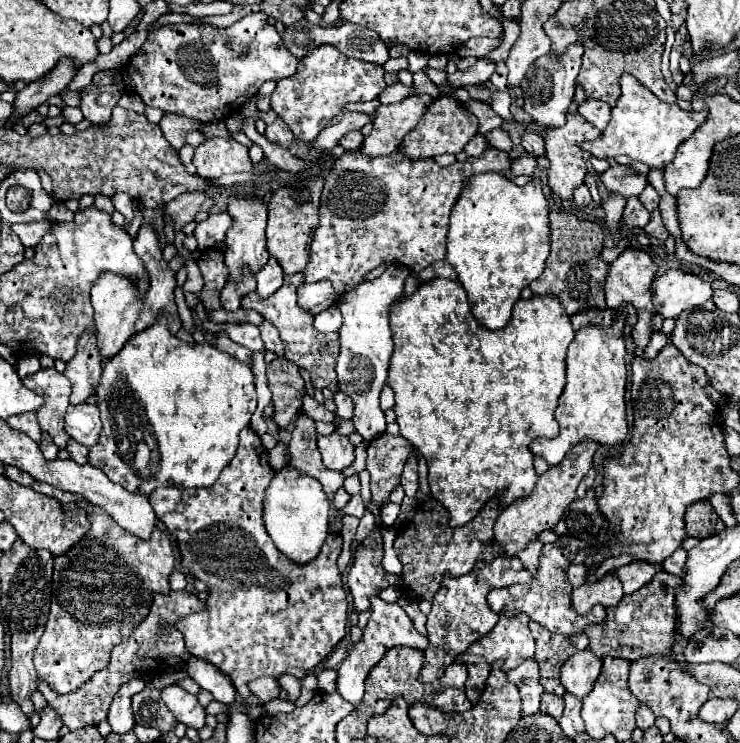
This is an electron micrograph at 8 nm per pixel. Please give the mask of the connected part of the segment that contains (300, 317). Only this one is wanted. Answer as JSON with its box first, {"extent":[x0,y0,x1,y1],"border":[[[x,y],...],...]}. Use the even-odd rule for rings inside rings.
{"extent":[241,286,339,392],"border":[[[281,286],[273,296],[267,300],[261,300],[255,292],[247,294],[241,302],[245,310],[259,312],[267,322],[273,322],[273,326],[279,330],[281,340],[285,344],[285,358],[295,362],[297,366],[305,368],[311,376],[311,384],[317,390],[329,388],[331,392],[339,392],[337,388],[337,374],[335,374],[335,362],[339,356],[339,336],[337,334],[321,334],[313,328],[313,314],[305,312],[297,304],[295,286]]]}

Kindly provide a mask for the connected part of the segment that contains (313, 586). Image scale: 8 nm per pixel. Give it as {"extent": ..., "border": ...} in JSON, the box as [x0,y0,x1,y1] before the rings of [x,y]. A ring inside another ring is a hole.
{"extent":[149,428,347,720],"border":[[[245,428],[239,436],[241,442],[235,458],[211,488],[181,490],[167,486],[153,490],[149,500],[157,518],[177,538],[183,566],[197,580],[203,580],[209,586],[207,610],[185,616],[177,622],[177,628],[185,636],[185,646],[193,656],[215,664],[231,678],[237,694],[249,706],[245,714],[251,716],[251,720],[257,720],[263,714],[263,702],[249,694],[247,684],[259,676],[281,676],[291,668],[301,668],[307,672],[317,668],[345,636],[347,600],[341,586],[341,574],[337,570],[337,558],[343,544],[341,534],[331,534],[325,540],[317,560],[303,566],[287,560],[285,554],[277,552],[275,544],[269,540],[263,522],[263,498],[275,472],[267,462],[267,450],[259,444],[259,436],[251,428]]]}

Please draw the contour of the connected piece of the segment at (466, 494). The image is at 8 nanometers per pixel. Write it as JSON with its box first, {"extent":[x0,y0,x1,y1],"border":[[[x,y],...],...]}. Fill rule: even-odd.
{"extent":[387,280,575,526],"border":[[[431,280],[427,284],[421,284],[417,288],[417,292],[409,298],[401,296],[401,300],[391,308],[391,332],[393,332],[393,354],[391,354],[391,366],[389,366],[389,378],[387,384],[393,388],[395,392],[395,414],[397,414],[397,424],[401,428],[401,436],[405,440],[409,440],[427,460],[427,468],[429,468],[429,488],[431,488],[431,496],[435,500],[439,500],[447,512],[449,512],[449,524],[455,526],[463,526],[469,520],[473,520],[477,516],[477,512],[481,510],[481,498],[479,498],[479,490],[491,490],[495,496],[501,496],[501,508],[521,500],[521,498],[529,498],[529,494],[533,492],[537,474],[533,468],[533,454],[529,452],[529,446],[533,440],[537,438],[553,438],[559,432],[559,426],[555,422],[555,408],[557,408],[557,398],[563,392],[565,386],[565,354],[567,354],[567,346],[573,342],[575,332],[571,328],[571,318],[565,314],[565,310],[561,308],[559,300],[553,296],[533,296],[529,300],[519,300],[513,308],[511,320],[505,328],[501,330],[487,330],[483,328],[471,314],[469,304],[467,304],[467,296],[465,290],[459,282],[453,280]]]}

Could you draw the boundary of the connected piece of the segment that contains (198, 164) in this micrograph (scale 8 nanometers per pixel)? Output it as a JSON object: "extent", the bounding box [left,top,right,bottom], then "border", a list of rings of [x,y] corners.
{"extent":[193,138,253,180],"border":[[[209,138],[195,148],[193,164],[201,178],[213,180],[223,174],[249,172],[253,162],[247,156],[247,148],[237,140],[227,138]]]}

